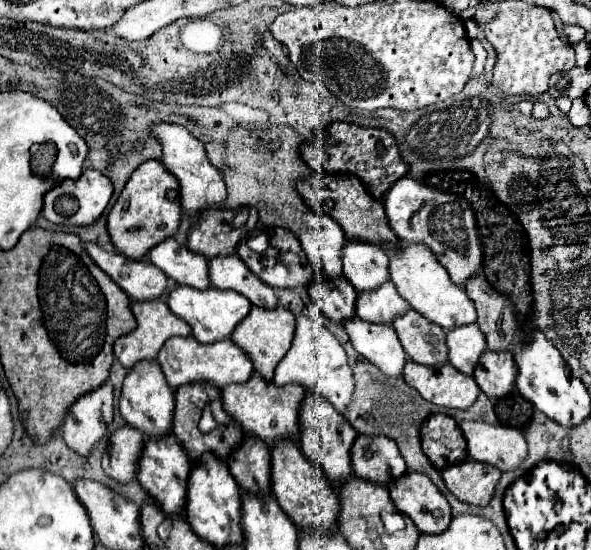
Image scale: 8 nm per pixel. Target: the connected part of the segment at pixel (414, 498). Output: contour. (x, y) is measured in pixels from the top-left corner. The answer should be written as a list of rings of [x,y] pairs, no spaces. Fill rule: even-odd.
[[[407,472],[389,486],[397,510],[413,520],[419,532],[443,532],[451,520],[451,506],[439,488],[419,472]]]

